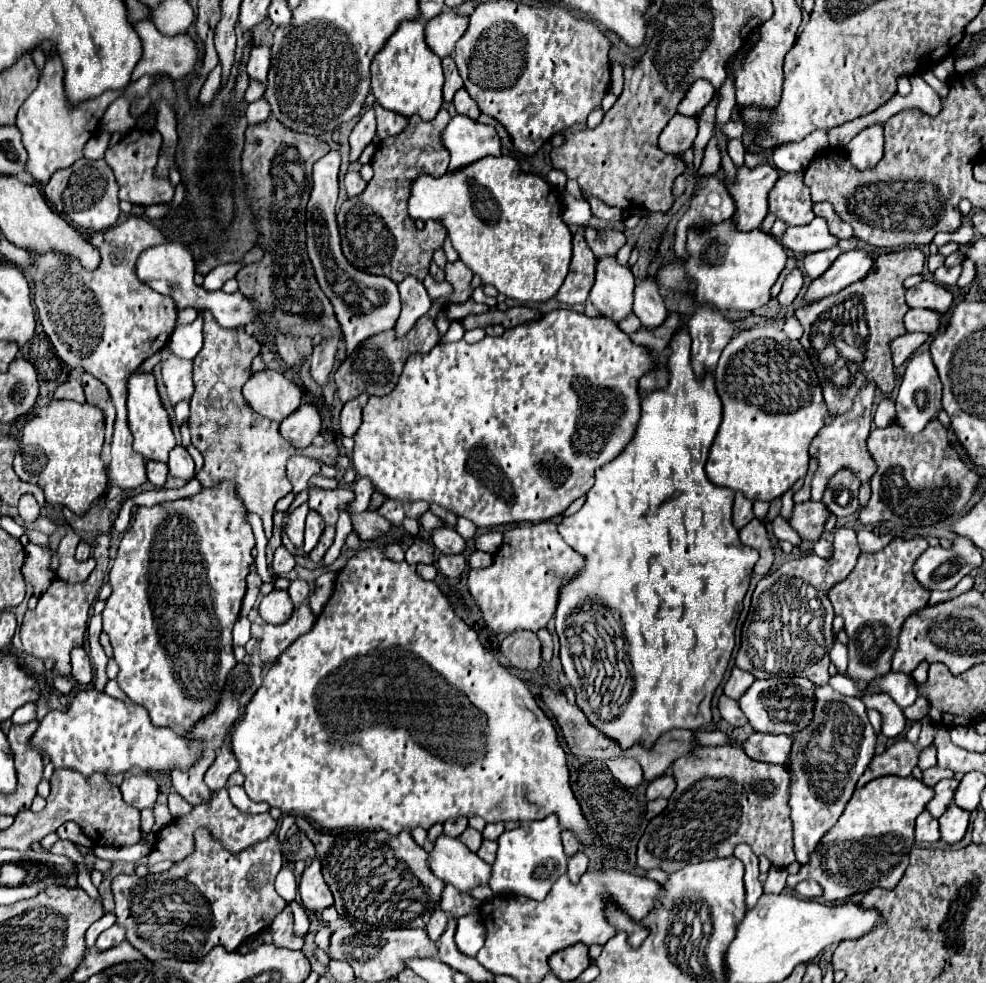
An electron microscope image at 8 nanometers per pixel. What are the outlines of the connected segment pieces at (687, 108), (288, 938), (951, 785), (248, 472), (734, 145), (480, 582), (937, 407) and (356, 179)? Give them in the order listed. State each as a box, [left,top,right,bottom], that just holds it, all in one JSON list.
[[679,80,715,116],[271,906,303,950],[927,778,959,818],[191,312,339,538],[727,140,745,168],[469,522,585,632],[897,352,943,436],[343,170,367,198]]

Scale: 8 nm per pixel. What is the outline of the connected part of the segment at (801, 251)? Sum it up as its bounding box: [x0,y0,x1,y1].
[781,216,839,256]

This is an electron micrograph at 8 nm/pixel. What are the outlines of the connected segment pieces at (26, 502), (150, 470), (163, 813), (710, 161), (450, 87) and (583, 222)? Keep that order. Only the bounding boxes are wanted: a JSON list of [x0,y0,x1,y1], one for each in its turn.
[[17,494,39,522],[147,460,169,488],[153,802,173,834],[697,136,721,174],[443,56,463,102],[563,194,593,226]]

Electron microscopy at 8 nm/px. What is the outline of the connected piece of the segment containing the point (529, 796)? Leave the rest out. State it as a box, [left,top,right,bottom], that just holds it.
[225,548,595,850]

